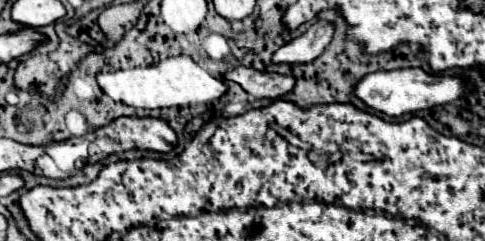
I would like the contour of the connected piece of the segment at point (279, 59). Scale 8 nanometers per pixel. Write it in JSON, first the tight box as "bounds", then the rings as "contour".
{"bounds":[273,21,333,63],"contour":[[[327,21],[313,23],[305,33],[293,37],[273,53],[273,63],[311,63],[331,43],[333,25]]]}

